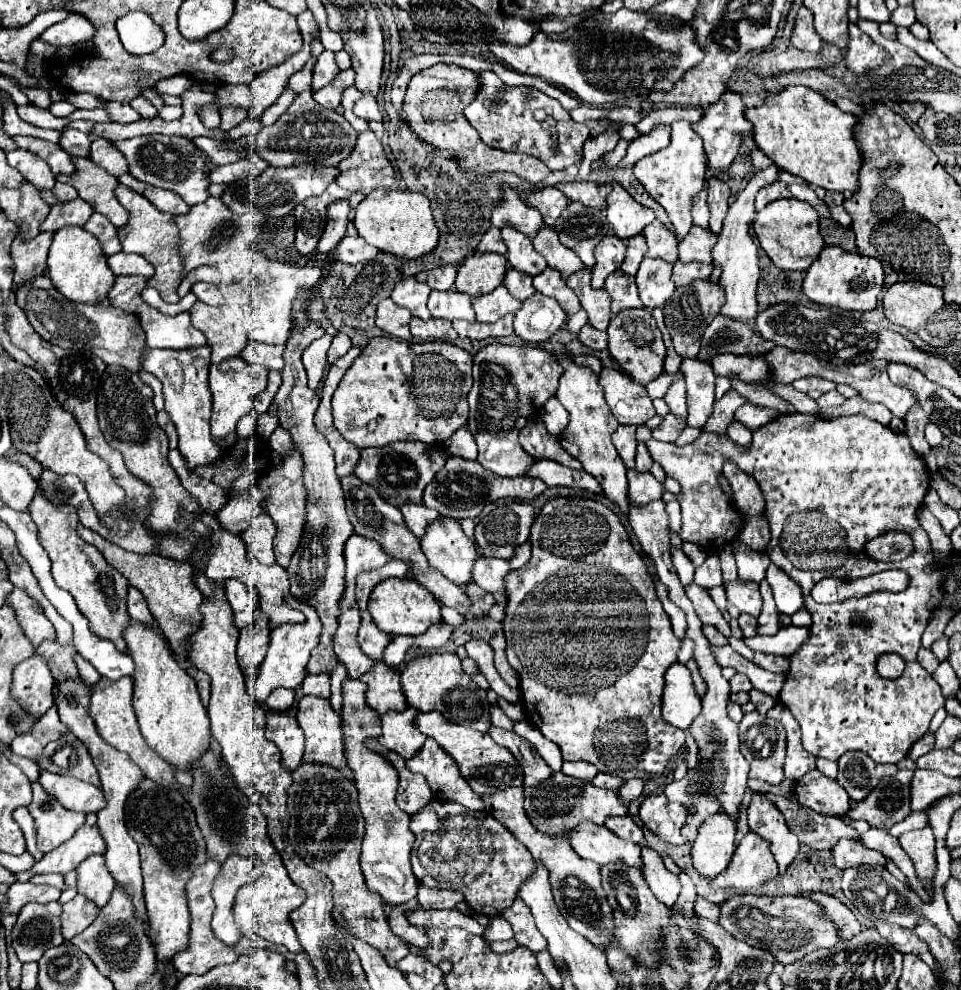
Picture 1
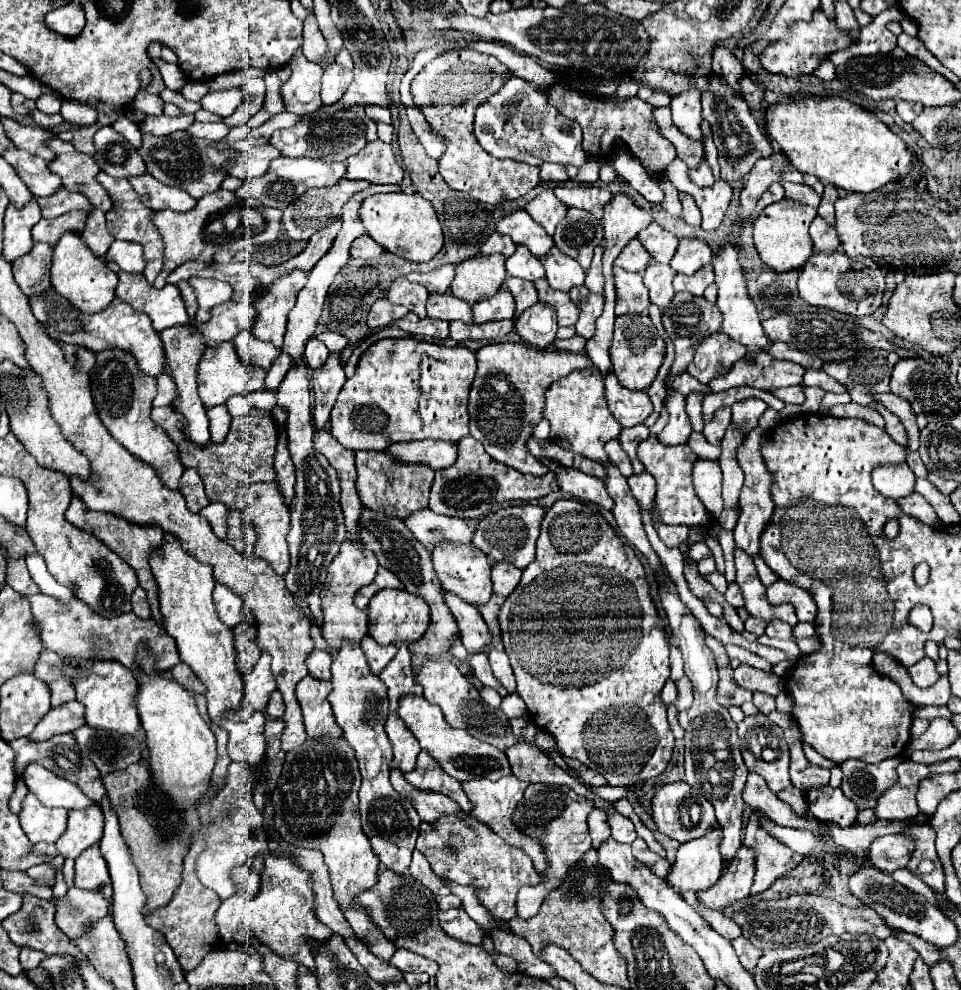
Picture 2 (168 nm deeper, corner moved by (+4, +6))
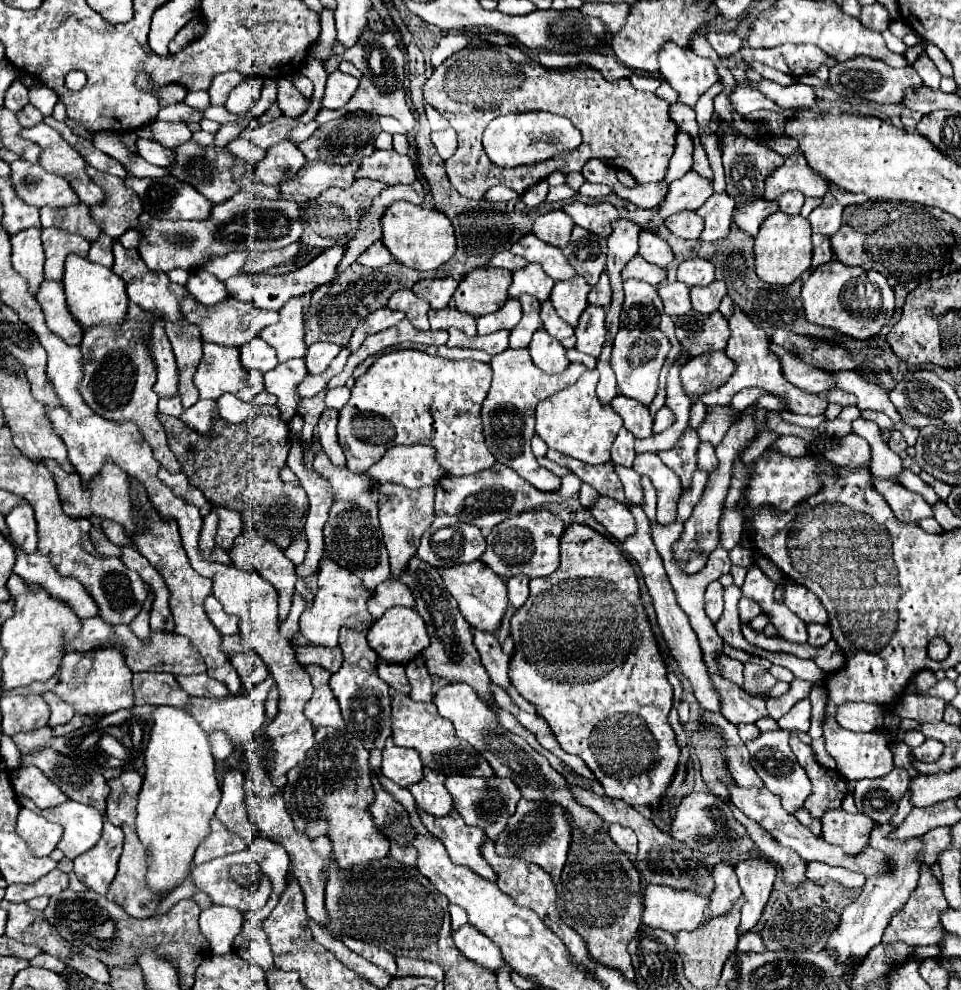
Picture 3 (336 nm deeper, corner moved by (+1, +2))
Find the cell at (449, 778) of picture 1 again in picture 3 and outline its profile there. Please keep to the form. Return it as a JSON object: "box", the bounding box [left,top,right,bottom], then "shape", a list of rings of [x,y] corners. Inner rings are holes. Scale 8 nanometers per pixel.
{"box":[408,769,452,817],"shape":[[[424,769],[424,779],[408,787],[416,799],[416,805],[434,817],[444,817],[452,811],[452,797],[444,787],[444,775],[432,769]]]}

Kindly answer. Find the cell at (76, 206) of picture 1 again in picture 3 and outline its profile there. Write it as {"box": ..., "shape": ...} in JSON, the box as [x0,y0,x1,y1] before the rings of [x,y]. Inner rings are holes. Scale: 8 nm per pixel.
{"box":[42,229,90,281],"shape":[[[42,229],[42,245],[46,251],[46,265],[44,265],[44,277],[60,281],[64,275],[64,259],[70,253],[76,253],[80,257],[88,255],[90,243],[80,237],[72,235],[64,229]]]}

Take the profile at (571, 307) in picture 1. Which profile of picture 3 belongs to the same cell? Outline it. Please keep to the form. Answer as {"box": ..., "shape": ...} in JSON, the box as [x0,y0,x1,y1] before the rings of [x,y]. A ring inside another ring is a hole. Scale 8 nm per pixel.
{"box":[542,303,574,341],"shape":[[[542,303],[542,321],[544,321],[544,329],[558,341],[572,337],[574,329],[568,327],[568,323],[564,323],[558,315],[556,309],[552,307],[552,303]]]}

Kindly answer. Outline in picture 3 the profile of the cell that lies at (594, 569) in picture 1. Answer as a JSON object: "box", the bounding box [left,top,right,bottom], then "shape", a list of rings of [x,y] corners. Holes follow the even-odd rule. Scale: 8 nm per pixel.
{"box":[510,525,680,809],"shape":[[[570,525],[566,531],[564,531],[564,539],[562,539],[562,545],[560,545],[560,565],[558,569],[544,577],[544,579],[532,579],[530,581],[530,597],[528,597],[528,603],[524,603],[516,615],[512,617],[510,621],[510,635],[514,639],[514,657],[512,657],[512,685],[518,689],[518,693],[528,699],[532,705],[536,705],[538,709],[538,715],[550,725],[552,733],[556,735],[560,747],[566,751],[566,753],[572,753],[572,755],[578,755],[580,759],[584,759],[584,763],[590,767],[590,771],[596,775],[596,779],[604,785],[606,789],[606,795],[608,797],[614,797],[614,799],[620,799],[632,807],[650,807],[650,809],[656,809],[660,807],[660,801],[664,797],[664,793],[668,791],[672,779],[674,779],[674,773],[676,773],[676,765],[678,765],[678,755],[680,755],[680,749],[676,745],[676,737],[674,737],[674,731],[668,723],[668,713],[672,709],[672,685],[668,683],[666,679],[666,665],[664,665],[664,659],[660,655],[660,649],[658,649],[658,643],[656,643],[656,637],[652,633],[652,627],[648,623],[648,617],[646,617],[646,611],[644,611],[644,605],[640,601],[640,593],[638,593],[638,579],[634,575],[634,569],[630,565],[630,561],[626,561],[626,557],[622,555],[622,551],[610,543],[604,535],[596,533],[594,529],[586,527],[586,525]]]}

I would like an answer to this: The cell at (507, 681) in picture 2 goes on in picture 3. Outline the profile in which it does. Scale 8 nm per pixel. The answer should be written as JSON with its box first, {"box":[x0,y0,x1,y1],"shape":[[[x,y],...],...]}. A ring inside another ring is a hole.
{"box":[508,685,536,713],"shape":[[[514,685],[508,687],[508,695],[512,697],[512,701],[514,701],[520,709],[524,709],[524,711],[528,711],[528,713],[536,713],[536,707],[534,707],[532,703],[528,703],[524,697],[520,697],[520,693],[514,689]]]}

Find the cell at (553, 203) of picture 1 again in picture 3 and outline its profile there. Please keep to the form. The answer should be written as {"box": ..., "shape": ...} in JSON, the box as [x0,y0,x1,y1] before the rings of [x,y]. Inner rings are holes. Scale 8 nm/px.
{"box":[532,209,572,249],"shape":[[[562,209],[558,211],[550,211],[546,215],[540,215],[536,221],[534,221],[534,227],[532,227],[532,233],[542,239],[544,243],[550,243],[558,249],[564,249],[570,241],[570,233],[572,233],[572,219],[568,215],[564,215]]]}

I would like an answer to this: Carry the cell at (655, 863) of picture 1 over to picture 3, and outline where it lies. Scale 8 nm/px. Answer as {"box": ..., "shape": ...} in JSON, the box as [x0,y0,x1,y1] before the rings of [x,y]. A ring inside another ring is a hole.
{"box":[738,933,768,953],"shape":[[[748,933],[746,937],[740,937],[738,941],[738,951],[760,951],[760,953],[766,953],[768,949],[764,947],[764,939],[758,935],[758,933]]]}

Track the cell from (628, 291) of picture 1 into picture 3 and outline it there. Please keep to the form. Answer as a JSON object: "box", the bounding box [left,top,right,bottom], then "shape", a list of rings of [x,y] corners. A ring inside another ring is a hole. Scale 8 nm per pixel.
{"box":[622,279,664,329],"shape":[[[636,279],[624,281],[624,305],[622,305],[622,327],[626,329],[646,329],[658,327],[660,315],[664,313],[662,301],[656,287],[640,283]]]}

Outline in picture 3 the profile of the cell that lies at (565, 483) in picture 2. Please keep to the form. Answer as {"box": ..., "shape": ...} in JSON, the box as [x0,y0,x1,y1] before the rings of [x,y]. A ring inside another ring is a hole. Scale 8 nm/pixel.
{"box":[592,497,636,543],"shape":[[[600,497],[596,507],[592,509],[592,515],[598,523],[606,527],[606,531],[618,541],[624,543],[628,537],[636,533],[636,521],[630,513],[630,509],[622,503],[616,503],[614,499]]]}

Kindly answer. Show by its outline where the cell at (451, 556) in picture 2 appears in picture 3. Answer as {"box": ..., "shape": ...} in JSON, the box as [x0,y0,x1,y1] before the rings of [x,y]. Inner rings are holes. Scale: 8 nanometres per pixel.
{"box":[440,561,508,633],"shape":[[[478,561],[460,567],[448,567],[440,575],[448,593],[452,593],[452,597],[458,601],[460,613],[474,629],[486,633],[496,633],[500,629],[502,617],[508,607],[508,589],[498,575],[492,575],[492,571],[488,571],[488,567],[484,567],[484,563]]]}

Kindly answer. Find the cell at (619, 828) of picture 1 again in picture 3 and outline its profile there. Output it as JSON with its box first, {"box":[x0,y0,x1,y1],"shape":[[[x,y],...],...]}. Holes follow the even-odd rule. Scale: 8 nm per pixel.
{"box":[608,825,638,853],"shape":[[[610,825],[610,827],[608,827],[608,833],[612,835],[614,843],[616,843],[622,851],[626,851],[626,853],[636,853],[638,841],[636,841],[636,833],[634,833],[634,831],[628,831],[628,829],[620,827],[620,825]]]}

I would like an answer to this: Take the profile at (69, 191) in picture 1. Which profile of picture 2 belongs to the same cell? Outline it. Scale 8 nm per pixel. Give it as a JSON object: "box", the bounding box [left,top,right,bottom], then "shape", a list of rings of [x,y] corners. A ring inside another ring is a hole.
{"box":[37,187,93,219],"shape":[[[59,187],[53,195],[41,197],[37,201],[41,205],[41,211],[43,211],[45,219],[53,219],[53,217],[63,215],[63,213],[73,211],[73,209],[81,209],[81,211],[87,211],[87,213],[93,209],[89,205],[89,201],[85,199],[85,195],[81,195],[77,191],[69,191],[65,187]]]}

